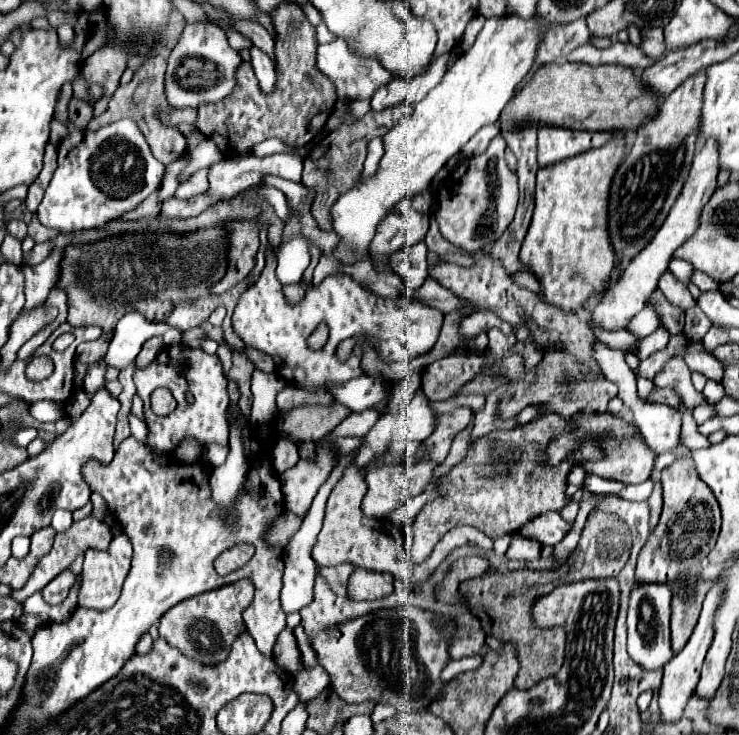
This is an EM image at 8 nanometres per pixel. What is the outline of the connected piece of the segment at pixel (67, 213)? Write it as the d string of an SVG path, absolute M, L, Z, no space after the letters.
M131 119L111 123L97 133L75 129L75 125L69 123L69 137L61 141L57 153L57 169L45 189L37 219L41 225L57 229L59 233L97 229L103 223L133 211L161 187L167 171L165 165L153 157L149 143Z

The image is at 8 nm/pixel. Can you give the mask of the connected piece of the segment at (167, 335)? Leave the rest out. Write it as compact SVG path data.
M125 313L115 327L115 335L105 355L105 363L123 369L125 365L135 361L143 343L155 335L161 335L167 345L175 345L181 343L183 333L163 323L151 323L141 313Z

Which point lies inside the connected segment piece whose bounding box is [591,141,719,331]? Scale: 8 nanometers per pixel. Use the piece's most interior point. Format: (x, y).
(627, 296)

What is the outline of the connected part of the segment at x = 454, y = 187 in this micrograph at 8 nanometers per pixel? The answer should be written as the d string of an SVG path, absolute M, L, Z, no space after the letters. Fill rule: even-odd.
M497 135L485 153L463 161L453 173L447 177L443 187L439 189L439 201L435 209L435 219L439 223L441 235L469 253L481 251L487 245L491 247L511 225L519 201L517 191L517 175L507 167L503 159L505 139Z

